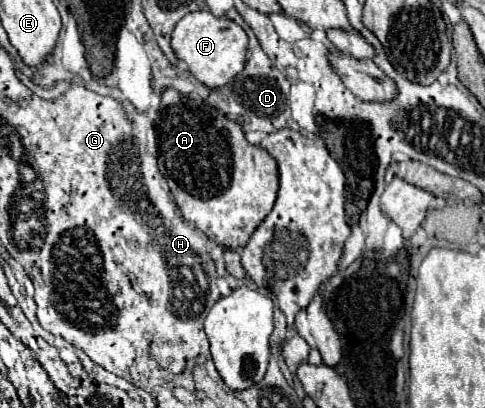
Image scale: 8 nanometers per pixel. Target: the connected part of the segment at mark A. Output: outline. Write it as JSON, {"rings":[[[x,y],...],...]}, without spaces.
{"rings":[[[169,88],[163,92],[157,124],[157,142],[159,142],[159,164],[169,180],[169,188],[175,196],[175,202],[183,214],[183,220],[195,222],[195,226],[205,232],[211,240],[227,246],[241,248],[255,232],[255,224],[271,212],[277,190],[279,190],[279,170],[273,156],[259,146],[247,142],[241,126],[229,120],[219,110],[199,104],[187,96],[181,96],[177,90]]]}

